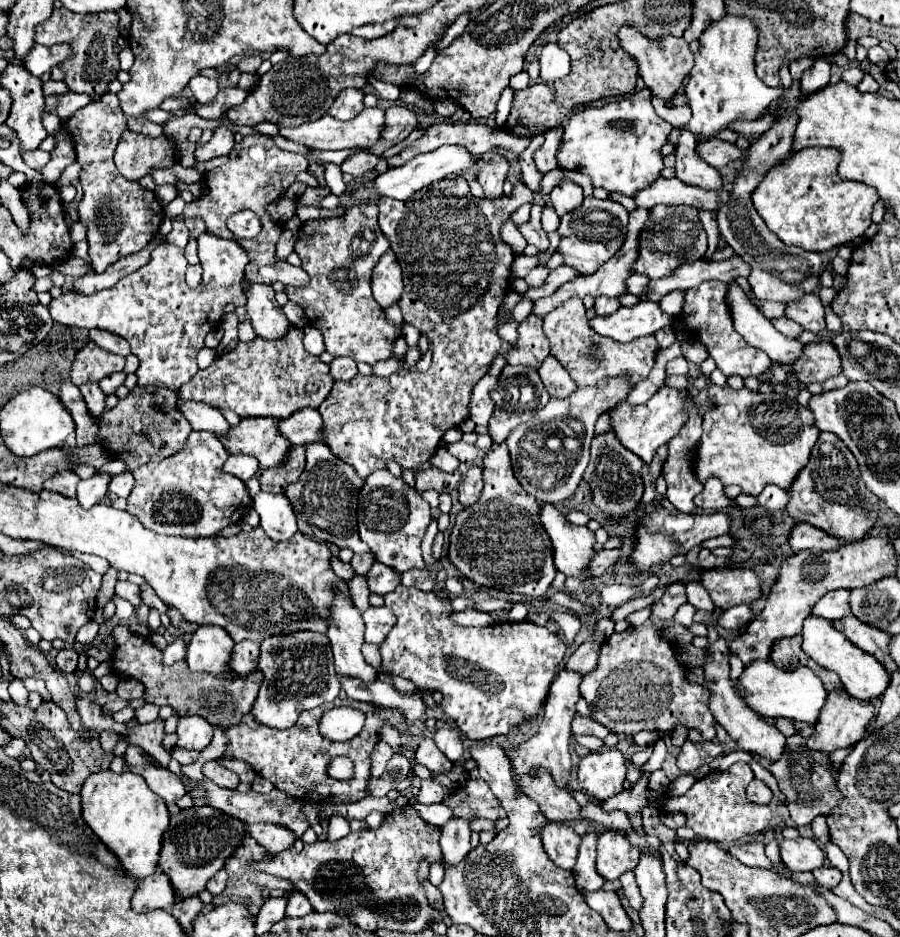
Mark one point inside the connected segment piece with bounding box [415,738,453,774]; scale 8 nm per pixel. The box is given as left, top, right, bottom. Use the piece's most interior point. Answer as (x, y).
(427, 754)

